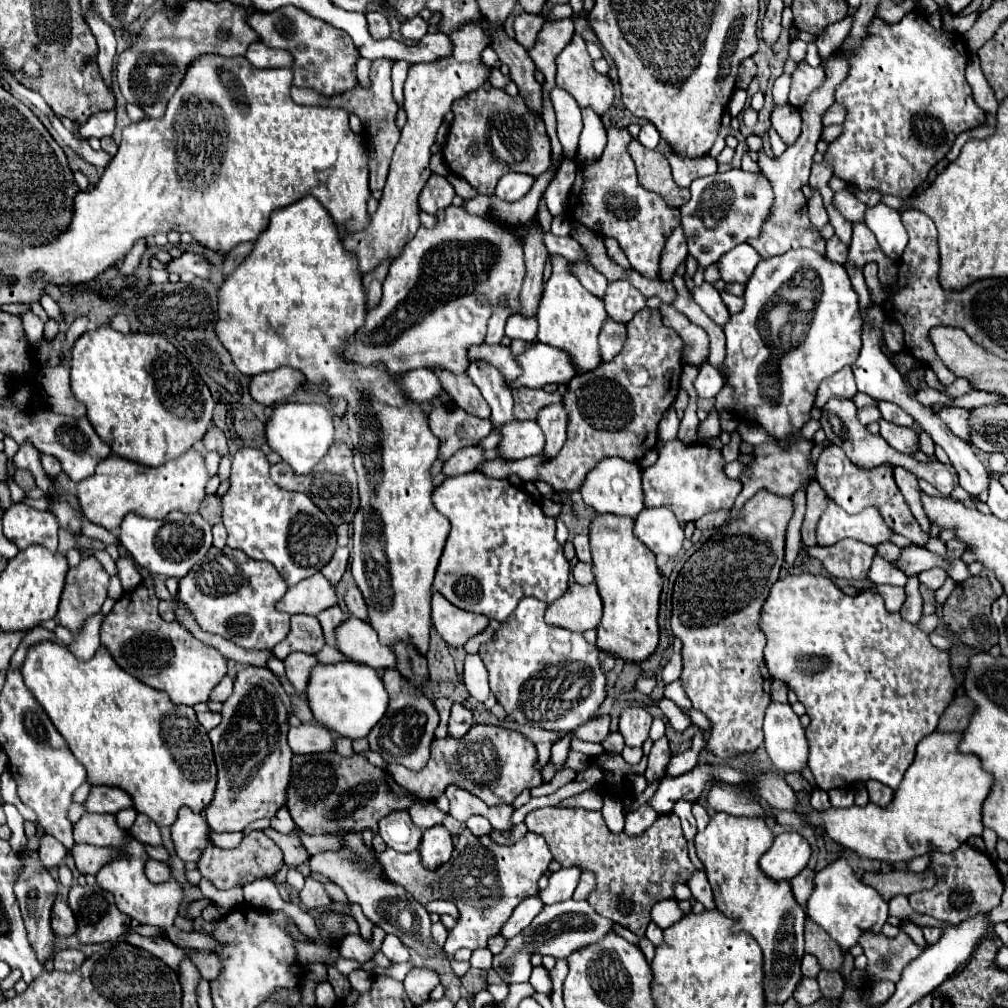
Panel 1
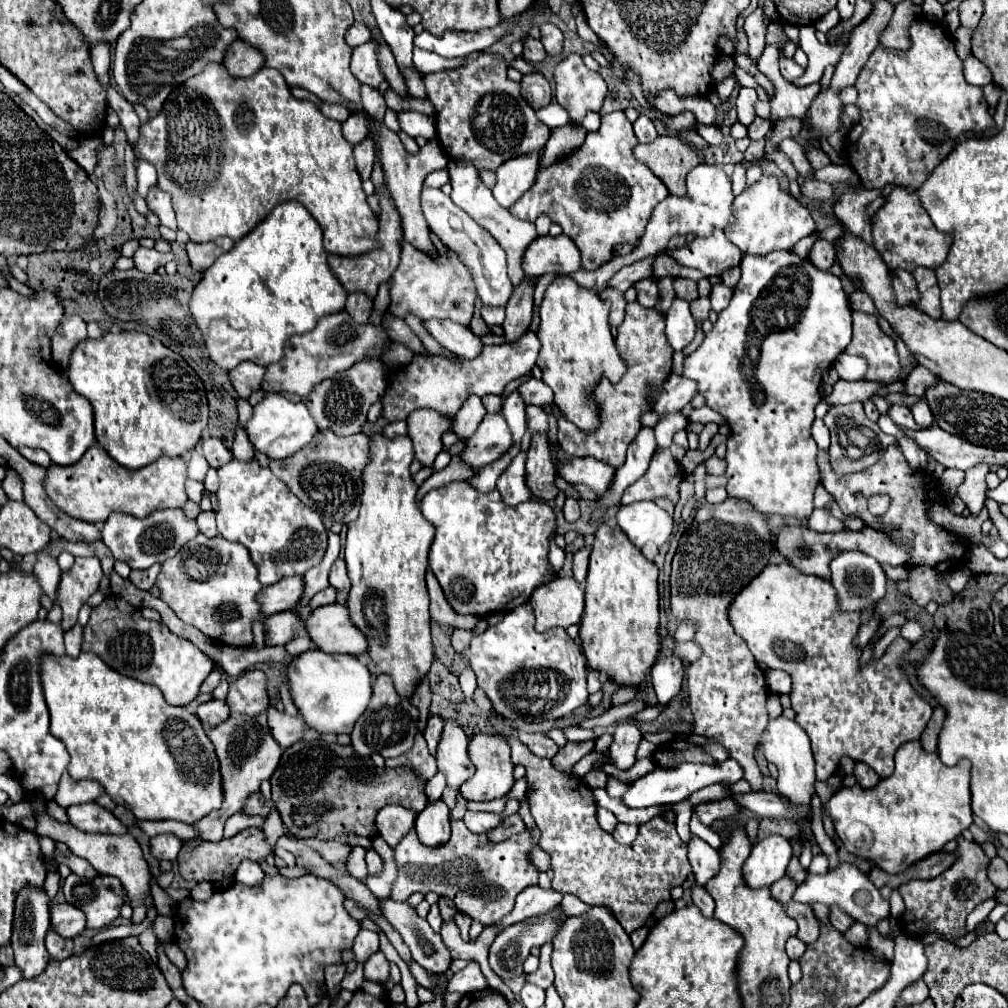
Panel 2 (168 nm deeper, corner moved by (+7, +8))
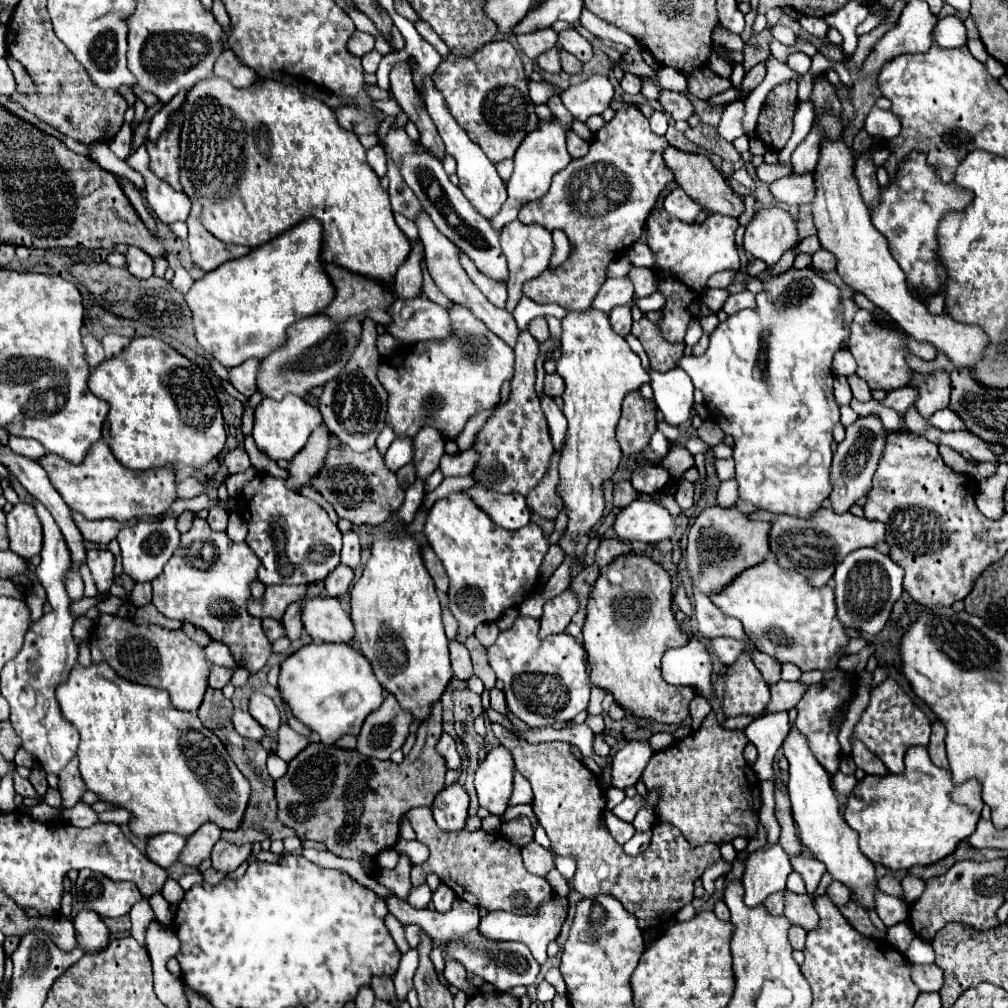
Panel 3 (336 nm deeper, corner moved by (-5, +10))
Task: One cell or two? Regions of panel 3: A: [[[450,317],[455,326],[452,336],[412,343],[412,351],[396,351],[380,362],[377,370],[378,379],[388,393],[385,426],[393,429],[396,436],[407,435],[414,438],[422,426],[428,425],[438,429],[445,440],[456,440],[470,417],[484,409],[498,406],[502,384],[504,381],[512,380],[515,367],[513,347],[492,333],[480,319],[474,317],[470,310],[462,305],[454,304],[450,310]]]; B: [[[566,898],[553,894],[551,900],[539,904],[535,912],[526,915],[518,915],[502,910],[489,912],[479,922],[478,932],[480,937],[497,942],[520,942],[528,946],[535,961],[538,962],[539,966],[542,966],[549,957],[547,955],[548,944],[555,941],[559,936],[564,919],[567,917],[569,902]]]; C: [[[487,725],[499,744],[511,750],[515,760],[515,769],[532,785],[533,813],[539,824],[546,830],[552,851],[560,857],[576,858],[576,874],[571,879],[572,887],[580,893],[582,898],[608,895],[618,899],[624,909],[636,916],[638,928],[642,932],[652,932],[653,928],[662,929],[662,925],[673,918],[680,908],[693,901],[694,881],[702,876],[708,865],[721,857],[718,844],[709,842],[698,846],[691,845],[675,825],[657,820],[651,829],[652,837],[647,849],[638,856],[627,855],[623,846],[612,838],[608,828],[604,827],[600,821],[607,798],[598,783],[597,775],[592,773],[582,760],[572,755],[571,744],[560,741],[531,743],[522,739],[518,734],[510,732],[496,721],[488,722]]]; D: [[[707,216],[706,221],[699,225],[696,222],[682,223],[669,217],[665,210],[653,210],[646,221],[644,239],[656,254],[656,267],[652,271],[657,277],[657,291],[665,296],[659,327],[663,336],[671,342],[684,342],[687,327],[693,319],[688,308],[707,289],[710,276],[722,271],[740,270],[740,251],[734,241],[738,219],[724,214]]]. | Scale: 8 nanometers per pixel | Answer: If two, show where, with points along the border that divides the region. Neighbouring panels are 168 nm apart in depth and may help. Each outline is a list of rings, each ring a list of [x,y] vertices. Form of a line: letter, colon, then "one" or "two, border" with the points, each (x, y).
A: one
B: one
C: one
D: one

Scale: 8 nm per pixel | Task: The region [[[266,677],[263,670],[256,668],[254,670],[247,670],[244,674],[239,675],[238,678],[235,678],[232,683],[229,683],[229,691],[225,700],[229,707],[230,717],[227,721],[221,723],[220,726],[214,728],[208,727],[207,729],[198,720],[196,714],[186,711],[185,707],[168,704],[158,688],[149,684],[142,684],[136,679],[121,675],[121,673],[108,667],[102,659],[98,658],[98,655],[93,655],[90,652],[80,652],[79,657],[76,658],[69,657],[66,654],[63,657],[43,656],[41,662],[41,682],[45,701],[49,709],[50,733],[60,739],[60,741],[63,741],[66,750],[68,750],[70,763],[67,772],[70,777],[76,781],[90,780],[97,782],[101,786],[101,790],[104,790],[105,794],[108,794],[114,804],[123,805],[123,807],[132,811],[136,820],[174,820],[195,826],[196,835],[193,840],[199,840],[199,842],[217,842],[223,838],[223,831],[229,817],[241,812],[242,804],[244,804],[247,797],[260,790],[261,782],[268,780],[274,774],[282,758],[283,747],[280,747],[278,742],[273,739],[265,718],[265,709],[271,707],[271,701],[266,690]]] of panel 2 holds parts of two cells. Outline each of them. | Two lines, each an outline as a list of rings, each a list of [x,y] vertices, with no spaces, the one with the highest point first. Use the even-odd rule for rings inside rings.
[[[80,652],[79,657],[76,658],[69,657],[66,654],[63,657],[43,656],[41,662],[41,682],[45,701],[49,709],[50,733],[60,739],[60,741],[63,741],[66,750],[68,750],[70,763],[67,772],[72,779],[76,781],[90,780],[97,782],[101,786],[101,790],[108,794],[114,804],[123,805],[123,807],[132,811],[136,820],[174,820],[195,826],[196,822],[202,817],[220,809],[224,801],[220,762],[216,755],[214,744],[212,744],[206,732],[207,727],[198,720],[196,714],[186,711],[185,707],[168,704],[158,688],[149,684],[142,684],[136,679],[121,675],[121,673],[108,667],[102,659],[98,658],[98,655],[93,655],[90,652]]]
[[[256,668],[247,670],[229,683],[229,691],[225,700],[229,707],[230,717],[220,726],[206,729],[220,762],[224,801],[220,809],[208,813],[196,822],[196,835],[193,840],[220,841],[229,817],[241,812],[242,804],[247,797],[257,793],[261,782],[268,780],[279,765],[283,747],[280,747],[273,739],[265,718],[265,709],[271,707],[266,690],[266,677],[263,670]]]

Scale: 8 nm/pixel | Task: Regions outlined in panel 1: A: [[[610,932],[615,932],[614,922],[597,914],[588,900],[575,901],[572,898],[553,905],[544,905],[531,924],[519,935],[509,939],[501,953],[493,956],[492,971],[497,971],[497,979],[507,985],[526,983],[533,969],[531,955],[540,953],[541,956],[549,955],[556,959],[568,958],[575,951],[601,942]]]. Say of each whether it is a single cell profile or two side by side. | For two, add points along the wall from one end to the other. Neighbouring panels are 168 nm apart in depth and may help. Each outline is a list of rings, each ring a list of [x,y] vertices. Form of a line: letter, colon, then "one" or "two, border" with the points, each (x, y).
A: one

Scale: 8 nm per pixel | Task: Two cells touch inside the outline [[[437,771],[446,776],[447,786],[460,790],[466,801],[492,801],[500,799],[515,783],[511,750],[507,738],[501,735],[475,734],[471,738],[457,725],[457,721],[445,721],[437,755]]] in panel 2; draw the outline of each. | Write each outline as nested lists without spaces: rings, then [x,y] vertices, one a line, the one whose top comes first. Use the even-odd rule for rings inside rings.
[[[445,721],[435,759],[437,771],[446,776],[447,786],[460,790],[462,783],[475,772],[468,754],[469,737],[457,721]]]
[[[475,734],[469,738],[468,754],[472,764],[475,765],[475,772],[468,778],[460,788],[462,797],[466,801],[492,801],[500,799],[513,788],[515,783],[514,767],[511,760],[511,750],[507,738],[501,735]]]

